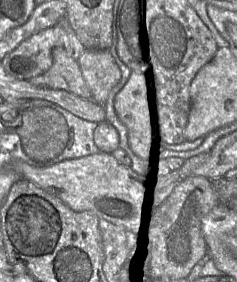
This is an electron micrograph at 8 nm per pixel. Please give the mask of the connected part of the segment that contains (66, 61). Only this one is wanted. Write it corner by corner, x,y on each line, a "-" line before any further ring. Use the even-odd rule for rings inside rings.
62,46
52,50
52,65
44,73
46,85
52,89
67,91
82,98
90,98
90,92
82,77
77,60

